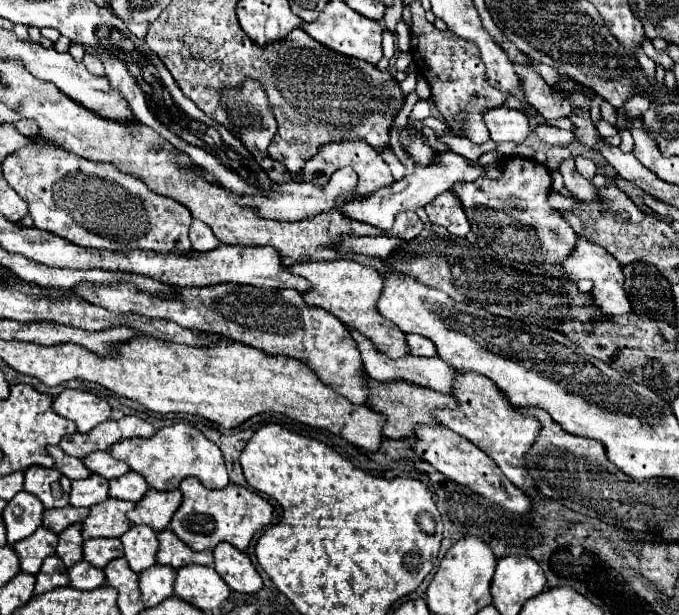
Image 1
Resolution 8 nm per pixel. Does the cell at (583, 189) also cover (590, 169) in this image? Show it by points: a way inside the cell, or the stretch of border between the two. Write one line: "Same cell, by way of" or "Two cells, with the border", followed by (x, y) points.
Two cells, with the border (575, 159), (575, 166), (578, 170), (578, 173), (580, 173), (580, 175), (582, 175), (584, 179), (588, 179), (588, 181), (591, 181)

